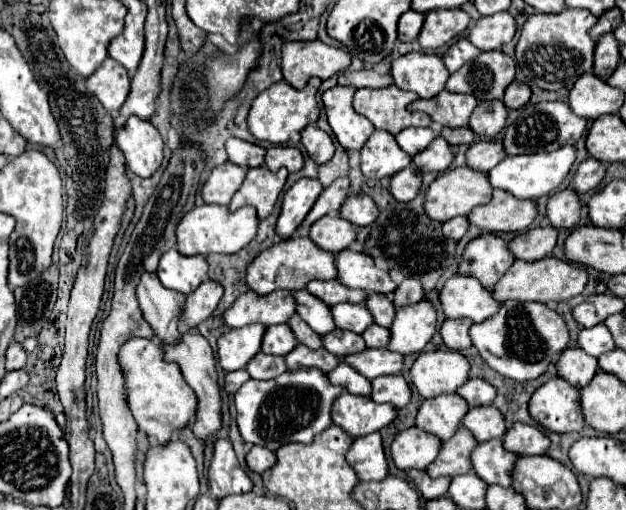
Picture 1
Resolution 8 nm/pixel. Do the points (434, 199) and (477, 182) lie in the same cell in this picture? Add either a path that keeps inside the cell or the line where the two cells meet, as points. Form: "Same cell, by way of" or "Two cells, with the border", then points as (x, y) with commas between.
Same cell, by way of (438, 189)

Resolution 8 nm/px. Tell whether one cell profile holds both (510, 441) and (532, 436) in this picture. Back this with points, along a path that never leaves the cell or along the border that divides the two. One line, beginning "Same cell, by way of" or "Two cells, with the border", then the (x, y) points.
Same cell, by way of (522, 432)

